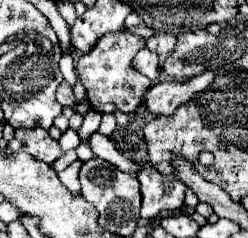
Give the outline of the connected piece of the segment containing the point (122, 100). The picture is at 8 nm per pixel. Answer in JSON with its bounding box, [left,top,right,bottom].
[76,31,152,114]

